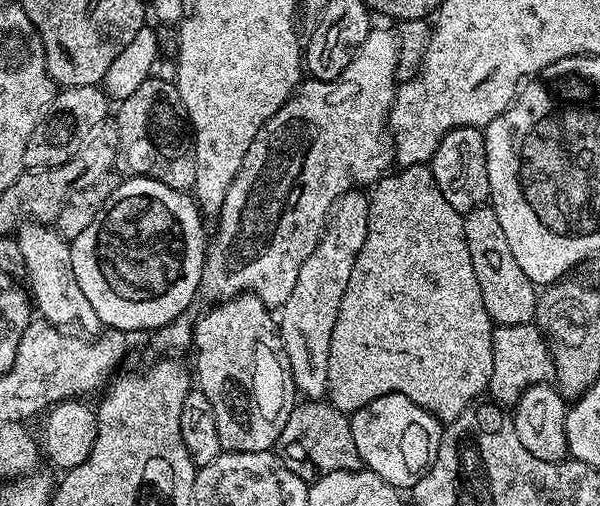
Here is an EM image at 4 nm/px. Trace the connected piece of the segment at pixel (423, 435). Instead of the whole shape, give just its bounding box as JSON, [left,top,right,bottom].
[350,394,444,488]

